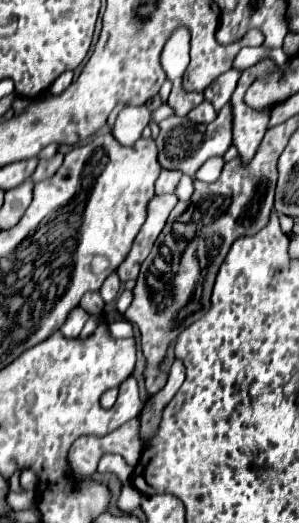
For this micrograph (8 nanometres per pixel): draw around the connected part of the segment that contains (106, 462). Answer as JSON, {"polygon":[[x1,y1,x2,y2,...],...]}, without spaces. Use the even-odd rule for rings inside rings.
{"polygon":[[105,453,105,455,99,459,97,471,99,471,99,473,115,473,115,475,121,479,123,473,125,473,125,475,127,475,127,471,133,473,133,467,129,467,121,455]]}

